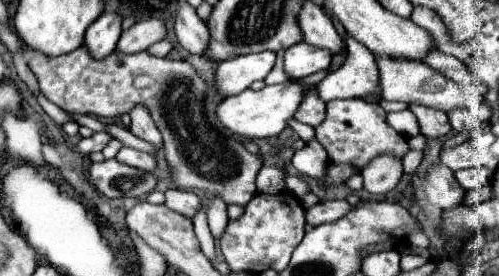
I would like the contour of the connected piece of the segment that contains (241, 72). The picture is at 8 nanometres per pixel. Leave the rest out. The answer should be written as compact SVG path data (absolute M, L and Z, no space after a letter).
M260 52L260 54L246 54L228 62L220 62L216 72L218 94L234 96L250 88L254 80L264 80L268 72L274 68L274 60L276 60L274 52Z

